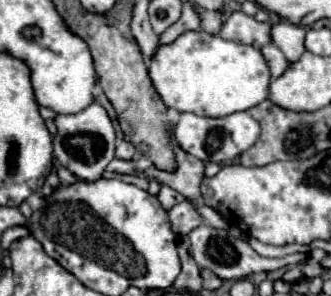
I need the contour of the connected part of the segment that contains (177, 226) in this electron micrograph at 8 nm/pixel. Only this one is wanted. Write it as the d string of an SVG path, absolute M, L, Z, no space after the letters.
M185 200L169 210L169 222L171 222L171 230L177 236L187 236L193 228L201 224L201 216L197 208L191 208L191 204L187 204Z

